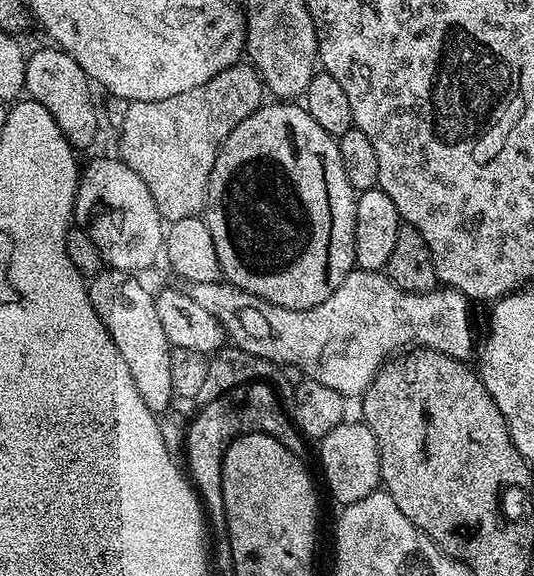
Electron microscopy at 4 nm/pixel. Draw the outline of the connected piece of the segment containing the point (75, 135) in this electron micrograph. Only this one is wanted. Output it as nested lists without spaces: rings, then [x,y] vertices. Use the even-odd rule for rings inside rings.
[[[57,46],[46,47],[26,57],[24,91],[30,99],[40,102],[49,110],[71,146],[82,150],[94,142],[99,126],[91,96],[91,81],[71,55]]]

